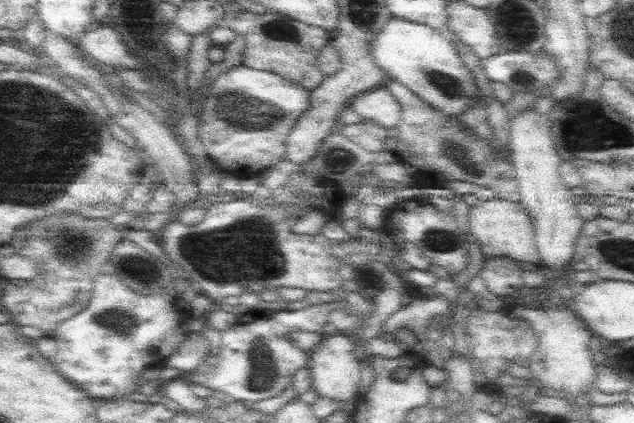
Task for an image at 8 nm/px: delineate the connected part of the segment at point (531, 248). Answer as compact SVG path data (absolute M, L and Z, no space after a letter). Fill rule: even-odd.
M482 199L476 205L469 206L465 218L468 228L482 248L483 259L510 257L521 262L541 265L539 249L535 241L535 226L532 217L522 203L503 199Z

